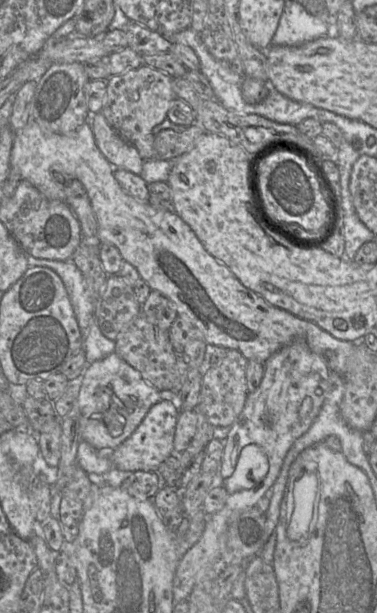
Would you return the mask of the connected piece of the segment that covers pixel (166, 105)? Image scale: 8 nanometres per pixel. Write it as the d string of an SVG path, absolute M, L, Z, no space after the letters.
M144 64L107 79L107 96L101 112L110 126L137 148L143 160L155 159L153 128L167 118L167 112L176 98L173 77Z

